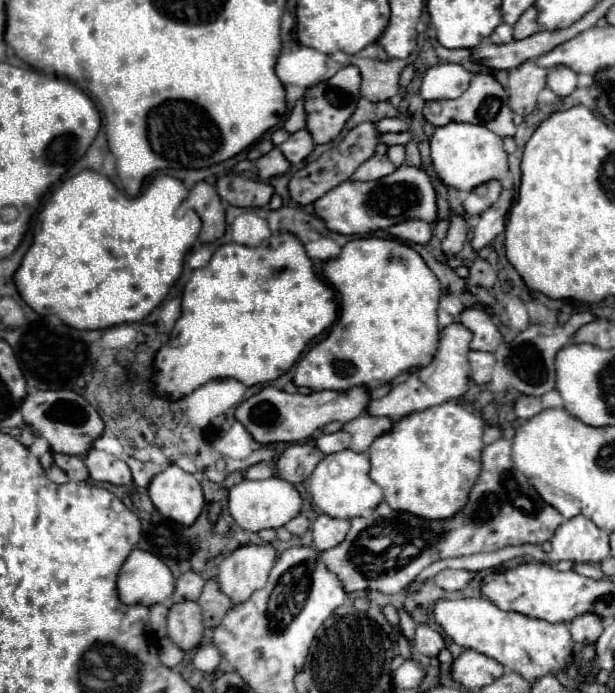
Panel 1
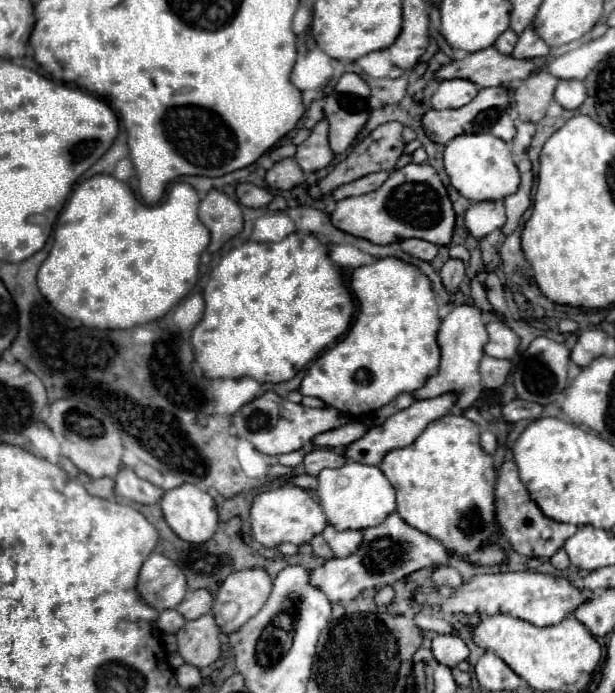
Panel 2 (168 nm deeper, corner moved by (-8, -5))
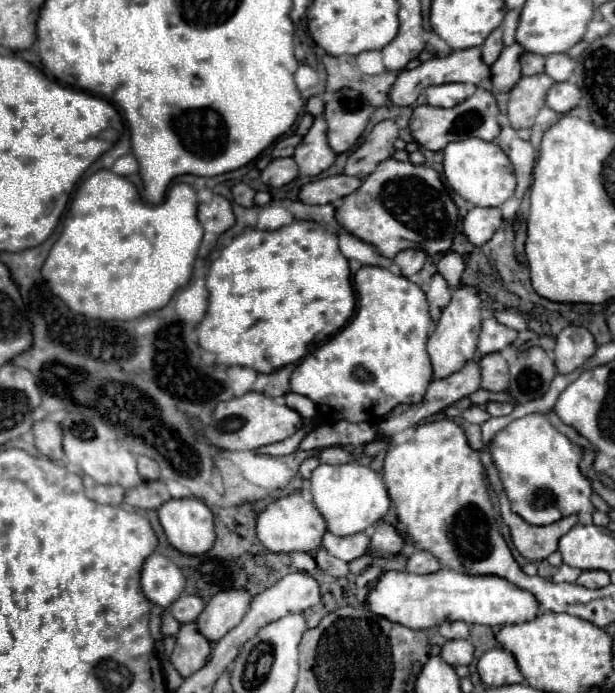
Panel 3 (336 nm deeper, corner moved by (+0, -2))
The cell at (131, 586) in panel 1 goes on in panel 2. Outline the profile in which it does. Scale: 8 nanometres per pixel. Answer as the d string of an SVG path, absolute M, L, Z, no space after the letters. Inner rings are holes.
M151 553L139 571L137 593L141 599L157 609L173 609L183 601L187 591L187 581L183 571L167 557L159 553Z

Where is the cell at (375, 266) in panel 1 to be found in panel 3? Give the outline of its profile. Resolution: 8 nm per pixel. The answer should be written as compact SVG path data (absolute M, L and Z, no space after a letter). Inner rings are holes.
M363 266L357 274L355 274L355 288L357 288L357 294L359 294L359 310L355 312L355 316L347 322L347 326L343 330L339 330L333 338L329 338L323 346L315 348L311 354L307 354L301 364L293 370L291 374L291 392L295 394L301 394L301 396L307 396L315 406L317 406L317 412L319 412L319 418L321 422L327 422L327 424L335 424L339 420L347 420L347 422L375 422L379 420L381 416L385 416L385 412L389 414L395 406L399 404L417 404L423 400L423 394L433 378L433 368L431 368L431 360L427 350L425 350L425 344L427 344L429 336L429 306L427 306L427 296L425 292L415 284L415 282L409 282L405 276L395 276L391 274L389 270L385 268L379 268L379 266Z

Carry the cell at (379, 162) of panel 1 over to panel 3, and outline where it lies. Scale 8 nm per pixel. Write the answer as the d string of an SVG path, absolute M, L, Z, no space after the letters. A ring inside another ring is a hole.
M345 174L327 176L301 186L299 200L305 204L331 204L355 192L359 186L361 186L361 180L353 176L345 176Z

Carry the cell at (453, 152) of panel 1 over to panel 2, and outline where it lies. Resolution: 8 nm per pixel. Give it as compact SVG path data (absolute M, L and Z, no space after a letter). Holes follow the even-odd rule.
M491 133L459 135L451 139L443 151L443 163L451 185L469 201L505 199L519 189L519 171L513 163L509 143Z

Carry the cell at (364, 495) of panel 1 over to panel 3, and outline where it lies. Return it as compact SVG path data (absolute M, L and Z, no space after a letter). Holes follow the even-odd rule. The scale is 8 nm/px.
M359 462L341 466L319 464L311 476L313 504L327 520L327 530L335 536L351 536L375 526L389 510L387 488L379 474Z

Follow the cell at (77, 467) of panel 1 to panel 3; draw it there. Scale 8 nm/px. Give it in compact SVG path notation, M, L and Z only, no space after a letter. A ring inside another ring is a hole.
M85 476L85 494L99 502L99 504L121 504L123 502L123 494L125 490L121 486L105 486L105 484L97 484L91 478Z

